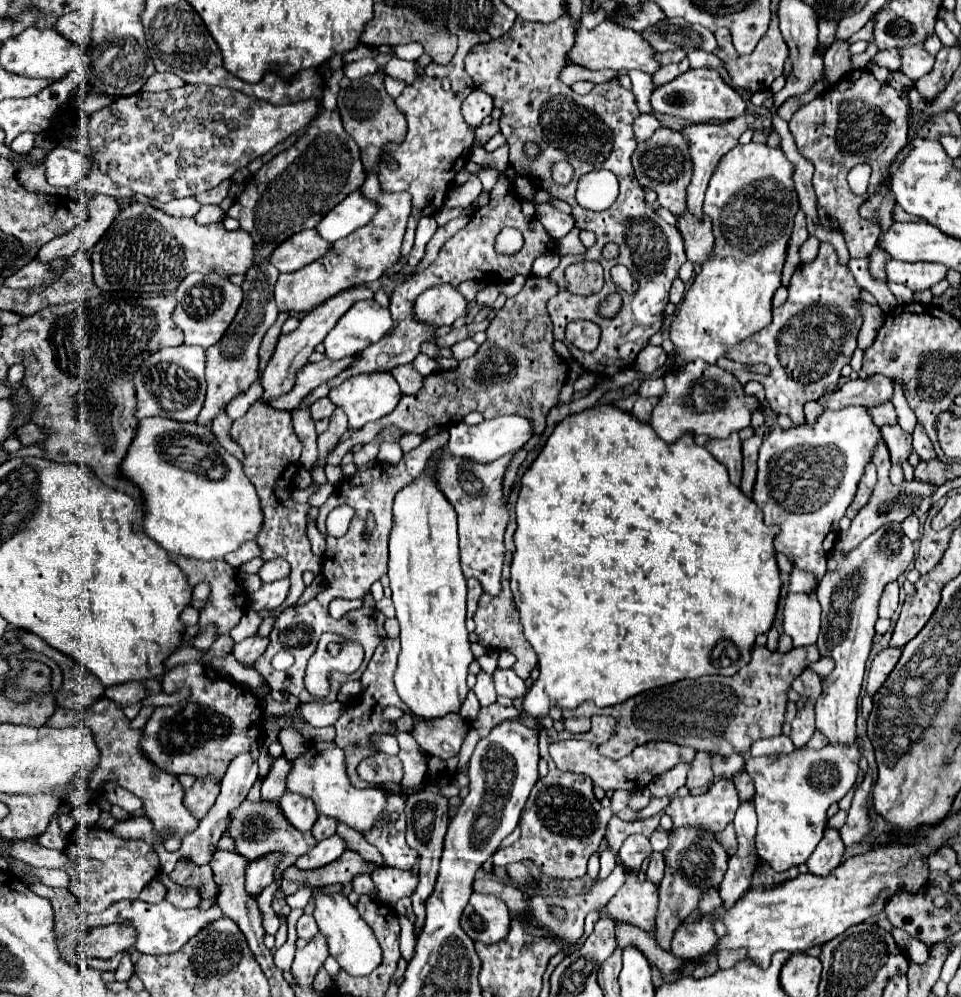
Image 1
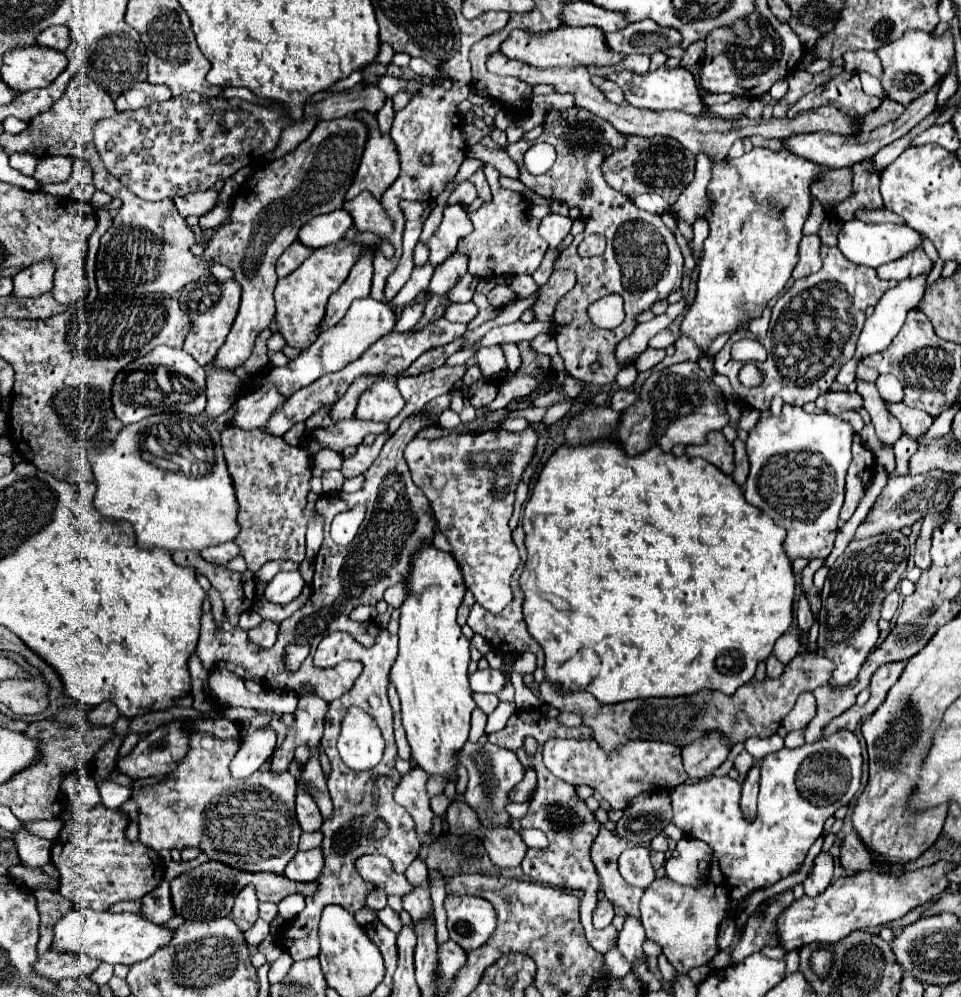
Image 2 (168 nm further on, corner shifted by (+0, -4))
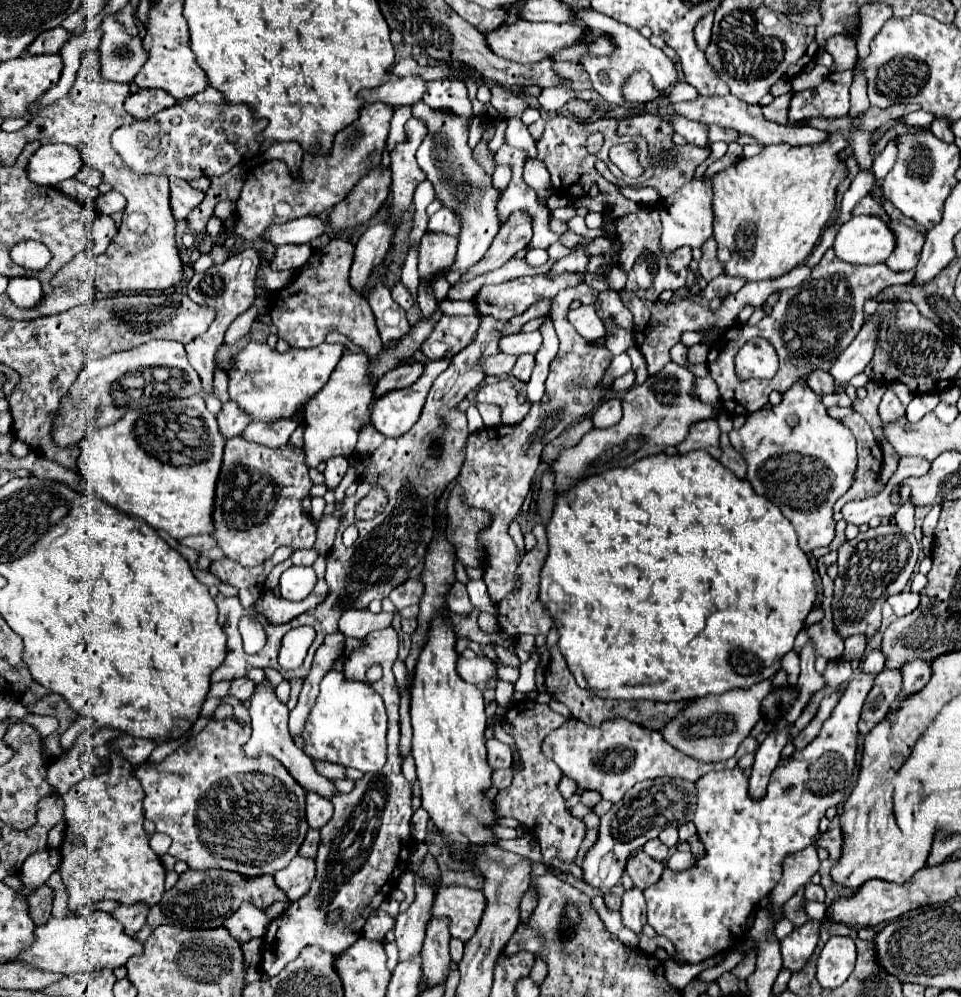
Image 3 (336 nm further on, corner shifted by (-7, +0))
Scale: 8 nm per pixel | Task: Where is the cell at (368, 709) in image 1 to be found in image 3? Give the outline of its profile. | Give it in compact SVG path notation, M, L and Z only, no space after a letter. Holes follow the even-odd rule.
M394 628L370 632L364 640L366 646L350 654L344 674L348 682L366 682L384 698L388 710L388 762L380 772L364 774L364 778L356 780L352 792L336 792L332 796L334 816L320 830L322 840L316 856L316 878L310 890L300 900L292 902L276 920L270 922L268 938L264 936L260 970L268 976L278 976L282 968L298 958L298 954L306 946L318 946L324 952L338 954L346 946L356 942L370 912L376 910L398 886L398 880L406 872L408 858L414 848L412 790L410 782L402 774L402 756L398 750L400 694L392 674L392 664L398 658L400 640ZM374 664L380 664L384 668L384 676L378 682L368 682L366 670ZM338 908L342 910L342 918L334 924L334 928L328 928L324 924L324 918L330 910Z

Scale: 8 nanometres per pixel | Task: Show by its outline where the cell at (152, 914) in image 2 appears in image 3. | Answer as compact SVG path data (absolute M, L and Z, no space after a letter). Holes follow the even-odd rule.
M138 902L132 906L120 906L112 914L124 924L126 934L134 934L146 926L148 912L150 912L150 906L146 906L146 902Z

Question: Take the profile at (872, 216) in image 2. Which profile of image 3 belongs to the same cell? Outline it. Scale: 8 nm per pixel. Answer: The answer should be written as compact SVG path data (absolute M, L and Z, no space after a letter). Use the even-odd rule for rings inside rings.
M870 196L862 198L862 200L856 204L856 208L852 210L852 216L858 216L858 214L872 214L872 216L880 216L882 220L890 222L890 216L884 212L884 208L882 208L876 200L872 200Z

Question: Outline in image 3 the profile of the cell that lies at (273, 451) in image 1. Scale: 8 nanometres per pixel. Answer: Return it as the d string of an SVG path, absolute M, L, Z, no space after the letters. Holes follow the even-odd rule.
M242 436L226 440L214 508L214 536L220 548L230 560L246 568L266 562L280 546L292 550L312 548L316 542L316 524L302 506L312 486L304 448L286 444L272 450L256 446L256 442L246 442Z

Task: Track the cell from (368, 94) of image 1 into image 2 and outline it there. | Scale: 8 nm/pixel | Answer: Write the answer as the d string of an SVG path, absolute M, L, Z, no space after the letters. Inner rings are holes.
M355 114L355 118L369 124L369 140L357 176L347 190L345 200L351 200L361 192L369 192L377 200L381 200L383 192L399 176L399 156L395 154L395 144L391 142L391 138L379 132L373 114Z

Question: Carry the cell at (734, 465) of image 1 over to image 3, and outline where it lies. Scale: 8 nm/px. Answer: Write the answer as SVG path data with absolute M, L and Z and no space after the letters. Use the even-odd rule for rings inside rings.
M704 420L690 428L690 434L682 444L676 446L680 454L690 450L708 450L714 458L720 458L720 428L716 420Z

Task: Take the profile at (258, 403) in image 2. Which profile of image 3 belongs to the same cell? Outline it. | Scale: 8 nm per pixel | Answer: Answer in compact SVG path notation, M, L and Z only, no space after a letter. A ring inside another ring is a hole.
M226 402L220 410L220 414L216 416L220 432L224 438L234 438L240 436L242 430L250 424L250 414L242 414L242 410L238 410L236 402Z

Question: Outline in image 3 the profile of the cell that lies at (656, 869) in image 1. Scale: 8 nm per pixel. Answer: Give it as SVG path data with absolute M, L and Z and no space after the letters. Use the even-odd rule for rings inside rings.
M656 838L656 840L648 840L642 850L644 850L648 856L652 856L654 860L658 860L658 862L664 862L664 860L668 858L668 854L670 854L668 846L664 846L658 838Z

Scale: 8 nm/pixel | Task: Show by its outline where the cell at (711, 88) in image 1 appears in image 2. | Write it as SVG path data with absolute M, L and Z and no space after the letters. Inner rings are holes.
M665 64L659 66L655 72L649 74L635 74L631 70L621 70L621 72L613 72L603 76L605 80L615 82L625 96L625 102L635 106L635 108L647 108L647 110L683 110L687 114L701 114L703 110L703 102L701 102L701 94L697 88L697 80L695 76L687 70L687 68L667 68Z

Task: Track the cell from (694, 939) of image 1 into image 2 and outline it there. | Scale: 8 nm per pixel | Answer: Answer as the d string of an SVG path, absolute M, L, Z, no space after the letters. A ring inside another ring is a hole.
M839 730L823 740L825 742L821 742L821 746L815 742L795 750L783 748L765 756L757 818L753 822L743 818L739 808L741 784L729 776L685 782L671 792L675 810L673 824L689 838L697 838L711 848L711 872L703 886L691 888L667 878L657 878L639 902L647 938L655 940L663 948L669 964L679 974L687 974L691 968L713 960L717 954L717 932L721 920L735 918L739 904L753 890L769 888L777 880L793 874L803 864L811 844L821 836L823 822L833 816L837 808L847 806L857 794L863 762L857 736L849 730ZM837 740L841 744L839 752L827 746L837 744Z

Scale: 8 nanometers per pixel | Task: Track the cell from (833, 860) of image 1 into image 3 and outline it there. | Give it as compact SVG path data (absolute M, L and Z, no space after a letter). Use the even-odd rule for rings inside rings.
M806 884L806 894L804 894L806 900L818 900L818 902L824 902L824 888L820 884Z

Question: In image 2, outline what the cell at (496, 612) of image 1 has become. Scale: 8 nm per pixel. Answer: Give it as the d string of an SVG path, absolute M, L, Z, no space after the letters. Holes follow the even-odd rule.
M519 526L515 532L513 532L513 540L517 544L517 548L521 557L521 562L515 571L515 578L513 578L513 592L515 592L515 600L511 602L511 606L507 606L503 612L499 614L491 614L487 610L483 610L483 606L479 604L473 604L471 606L471 612L469 612L469 618L467 618L467 624L471 626L471 630L475 634L481 634L483 638L487 638L487 642L491 644L493 650L497 652L507 652L507 654L523 654L523 652L533 652L537 656L537 664L543 666L545 662L545 656L543 656L543 648L539 646L539 642L527 632L527 626L525 626L525 620L523 620L523 592L519 588L519 578L525 567L527 561L527 551L525 548L525 532L523 528Z

